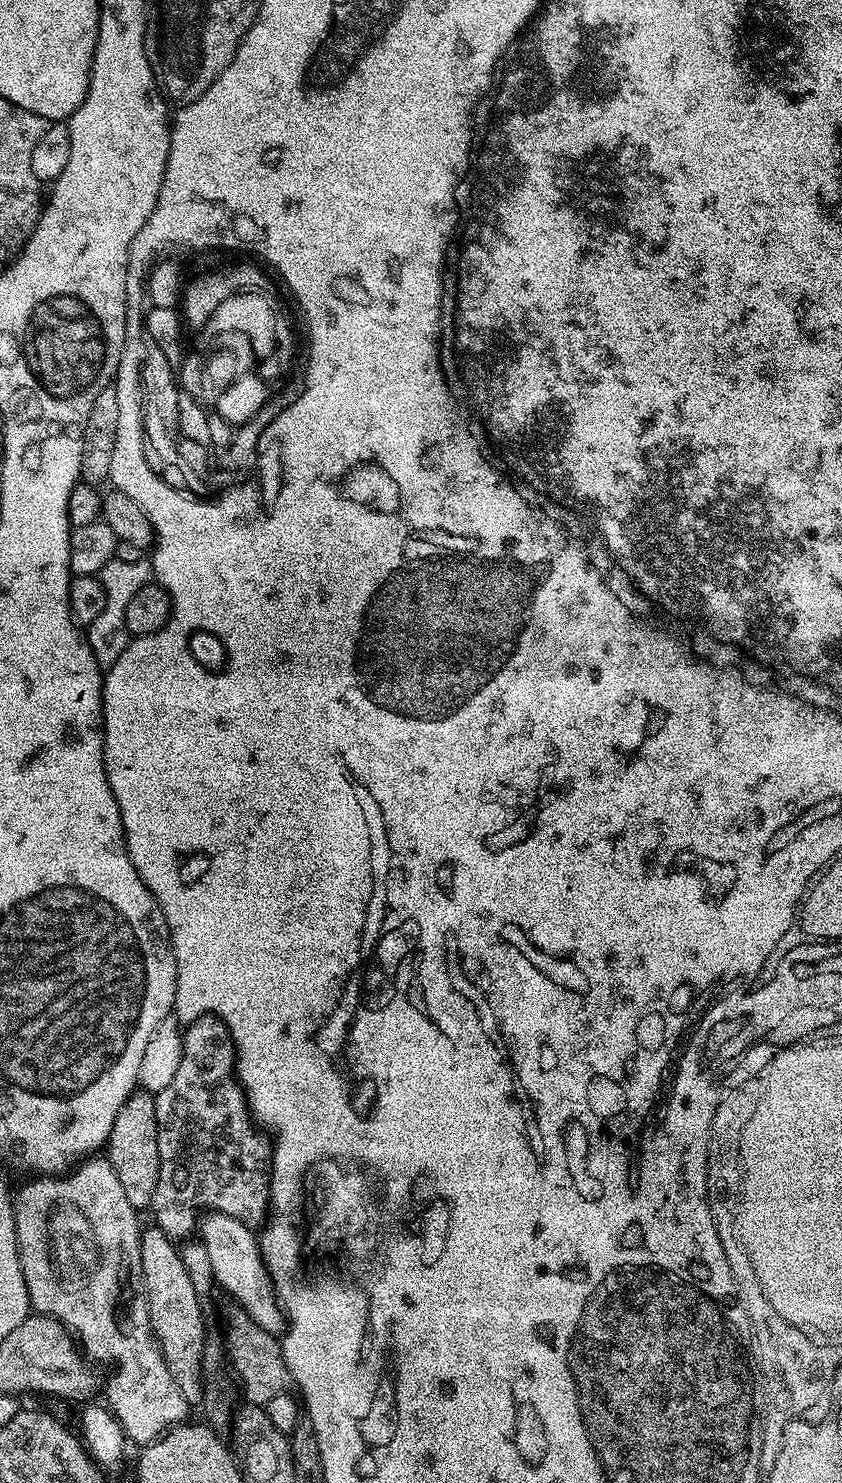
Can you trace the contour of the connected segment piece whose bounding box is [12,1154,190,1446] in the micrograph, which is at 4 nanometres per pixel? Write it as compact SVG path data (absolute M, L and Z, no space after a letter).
M96 1154L91 1158L84 1158L69 1176L63 1174L40 1174L37 1180L28 1180L20 1189L15 1189L12 1209L14 1210L14 1222L16 1223L16 1249L20 1255L22 1266L22 1278L26 1282L28 1291L28 1303L33 1313L41 1316L53 1316L58 1322L62 1322L65 1328L72 1333L81 1353L89 1361L97 1360L100 1364L113 1364L116 1369L108 1380L107 1407L120 1424L129 1441L132 1440L136 1446L151 1444L157 1440L162 1433L168 1431L173 1424L183 1424L189 1419L190 1406L186 1398L182 1398L182 1390L178 1390L178 1382L174 1382L174 1374L170 1374L170 1366L166 1366L166 1358L160 1349L160 1343L152 1332L152 1323L148 1313L148 1295L144 1292L144 1275L142 1274L142 1254L140 1253L140 1233L142 1223L138 1217L138 1210L130 1206L126 1193L122 1191L122 1185L118 1183L118 1174L114 1174L114 1166L103 1155Z

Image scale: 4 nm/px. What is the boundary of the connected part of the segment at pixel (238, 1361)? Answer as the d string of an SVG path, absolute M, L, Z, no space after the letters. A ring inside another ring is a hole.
M240 1305L231 1307L224 1314L226 1332L222 1334L226 1362L240 1384L243 1399L263 1407L274 1396L285 1393L291 1387L291 1376L281 1354L279 1339L273 1333L262 1330Z

